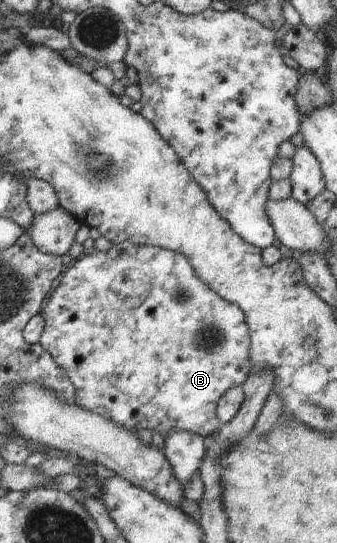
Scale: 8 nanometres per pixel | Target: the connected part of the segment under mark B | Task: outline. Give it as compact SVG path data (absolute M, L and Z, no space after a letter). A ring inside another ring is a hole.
M125 241L112 244L108 250L92 252L88 256L80 258L72 268L68 268L64 272L60 284L54 288L54 292L50 294L50 300L40 314L45 324L39 344L54 358L56 366L66 374L66 378L74 386L76 406L90 410L102 418L108 418L110 422L122 426L135 435L139 430L158 432L162 438L168 438L170 434L178 432L178 430L192 432L202 438L216 434L221 428L220 422L216 418L218 400L228 390L241 387L252 369L250 356L248 356L250 334L242 310L236 304L222 300L214 290L210 290L196 276L188 258L172 250L136 246L132 242Z

